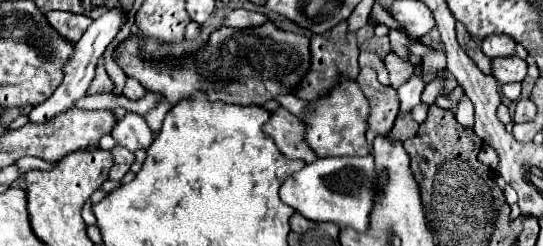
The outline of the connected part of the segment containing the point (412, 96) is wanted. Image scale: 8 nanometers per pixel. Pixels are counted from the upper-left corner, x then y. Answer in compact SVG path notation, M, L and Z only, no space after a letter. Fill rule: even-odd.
M422 64L415 65L415 74L398 88L398 100L400 100L400 116L408 114L416 104L420 104L420 94L424 90L424 82L420 77Z

